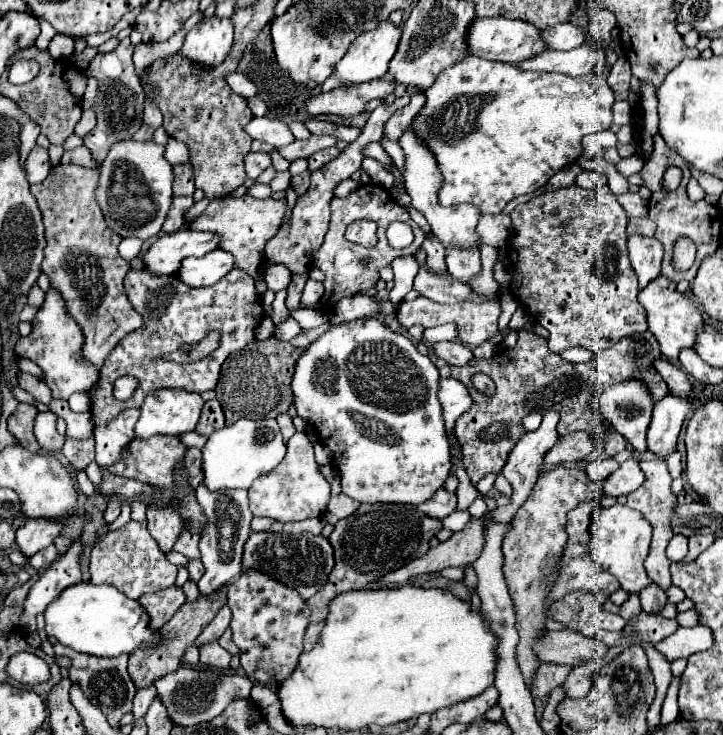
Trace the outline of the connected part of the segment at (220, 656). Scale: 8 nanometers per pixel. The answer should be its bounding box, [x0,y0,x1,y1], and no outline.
[200,641,230,669]

